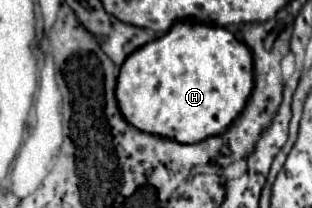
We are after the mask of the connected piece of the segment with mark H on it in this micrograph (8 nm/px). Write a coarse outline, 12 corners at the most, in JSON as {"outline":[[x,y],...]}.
{"outline":[[178,22],[124,60],[114,92],[140,132],[222,134],[252,92],[252,54]]}

